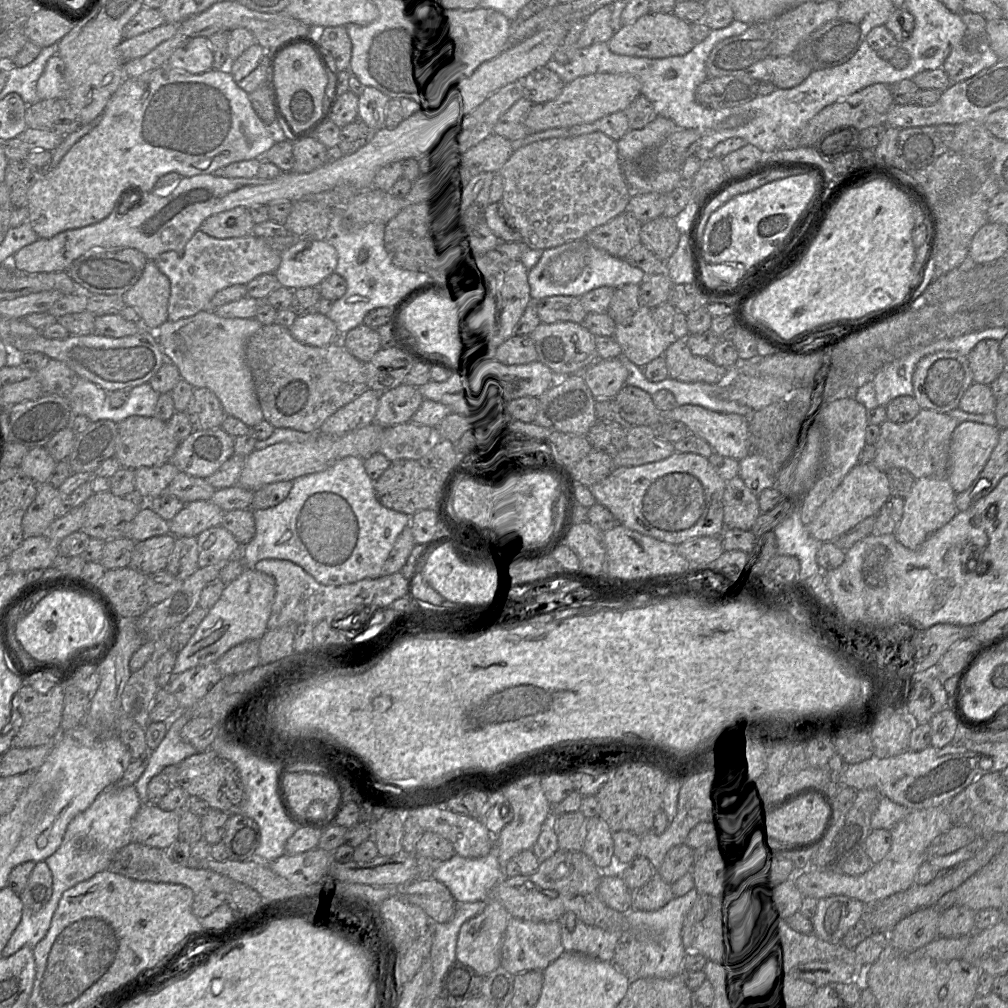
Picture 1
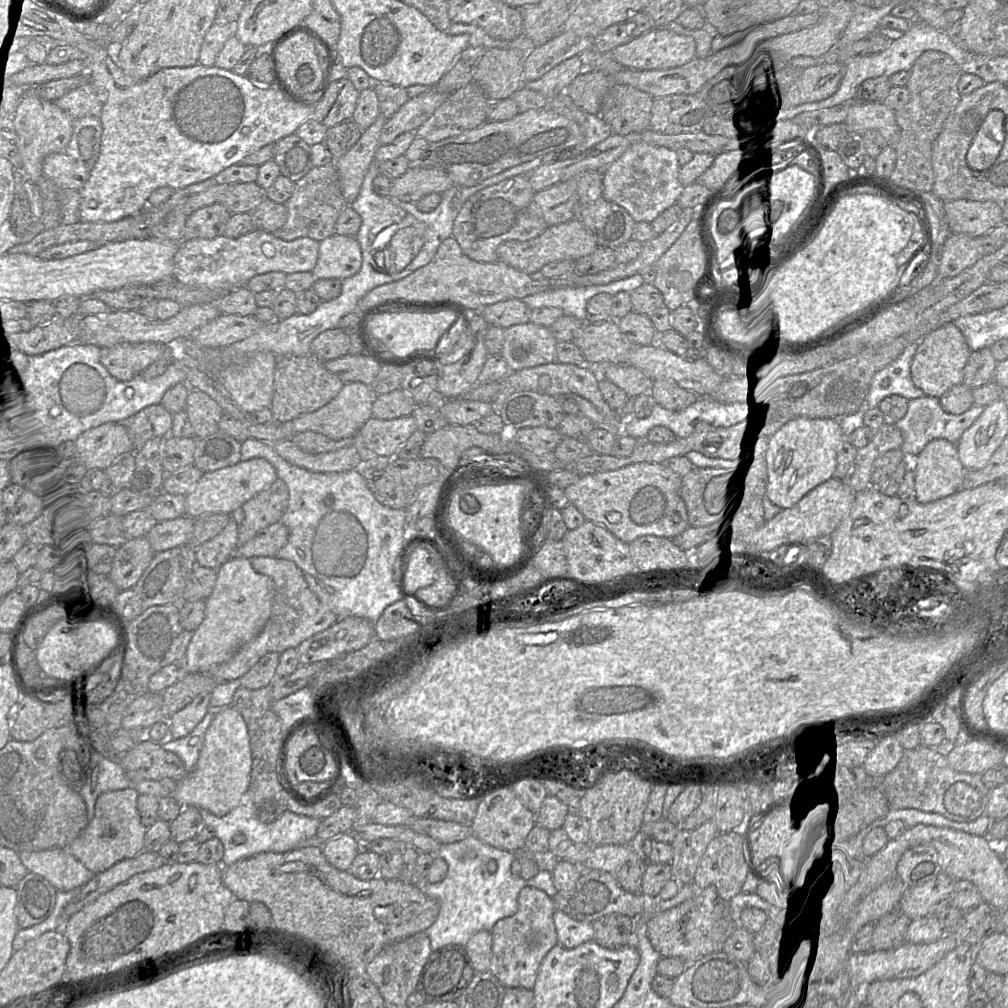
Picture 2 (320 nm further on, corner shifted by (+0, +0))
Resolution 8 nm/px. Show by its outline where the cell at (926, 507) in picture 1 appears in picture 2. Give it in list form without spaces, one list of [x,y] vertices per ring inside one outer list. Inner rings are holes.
[[[935,439],[910,460],[915,474],[915,499],[929,503],[950,496],[961,489],[965,474],[956,445]]]

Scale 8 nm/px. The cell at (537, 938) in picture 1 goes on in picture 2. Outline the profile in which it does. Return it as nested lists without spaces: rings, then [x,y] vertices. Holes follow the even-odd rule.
[[[524,887],[518,895],[518,910],[509,917],[500,919],[491,930],[491,972],[506,988],[533,990],[538,971],[548,952],[558,943],[554,924],[554,902],[544,891]]]

